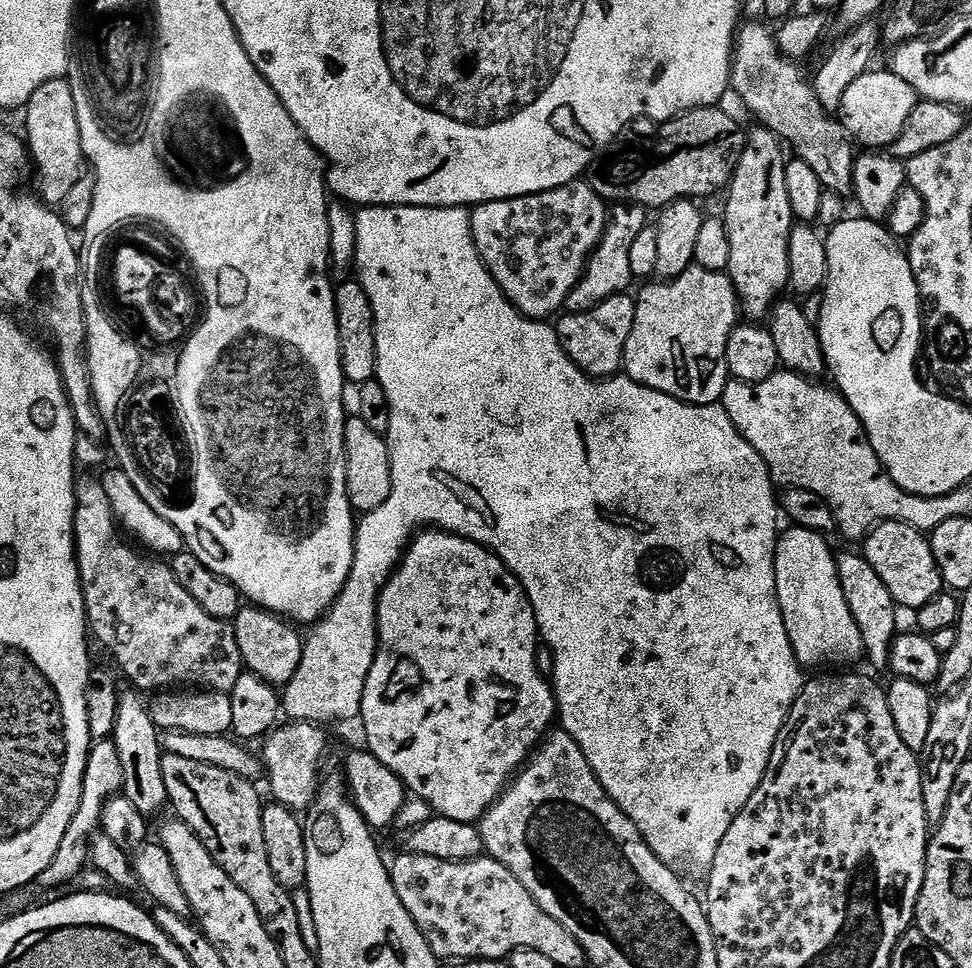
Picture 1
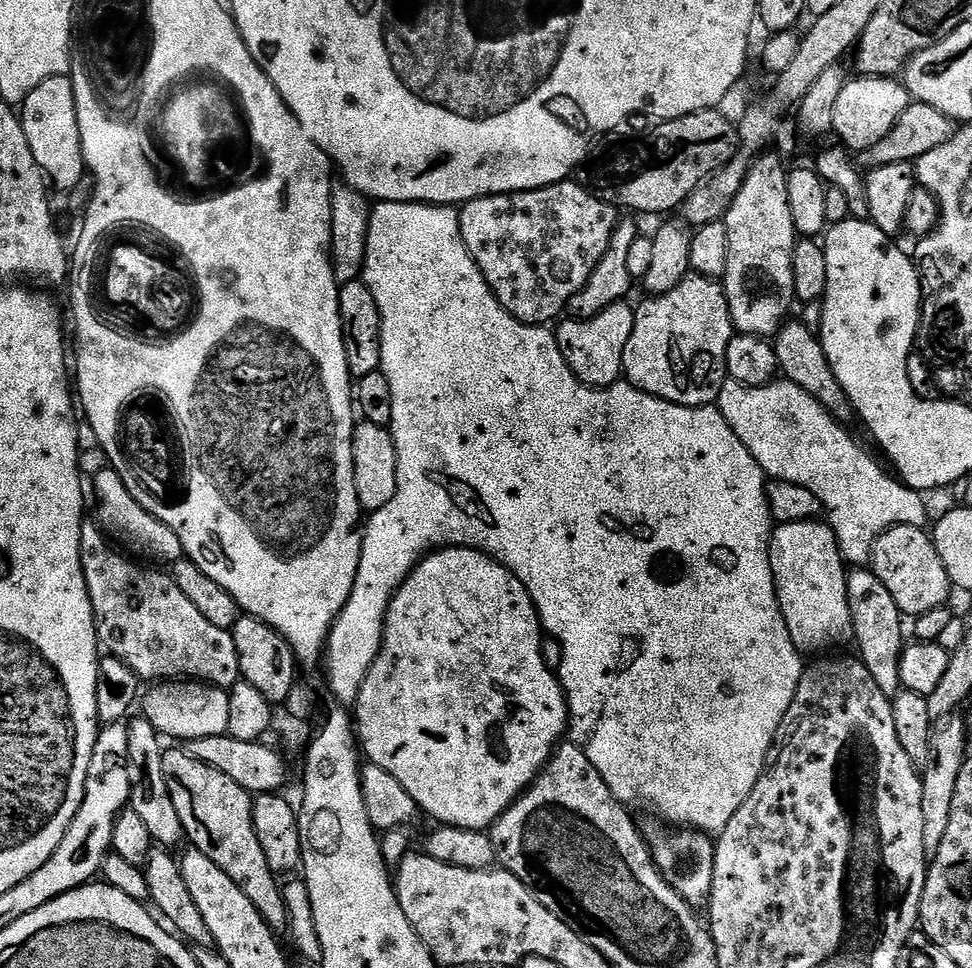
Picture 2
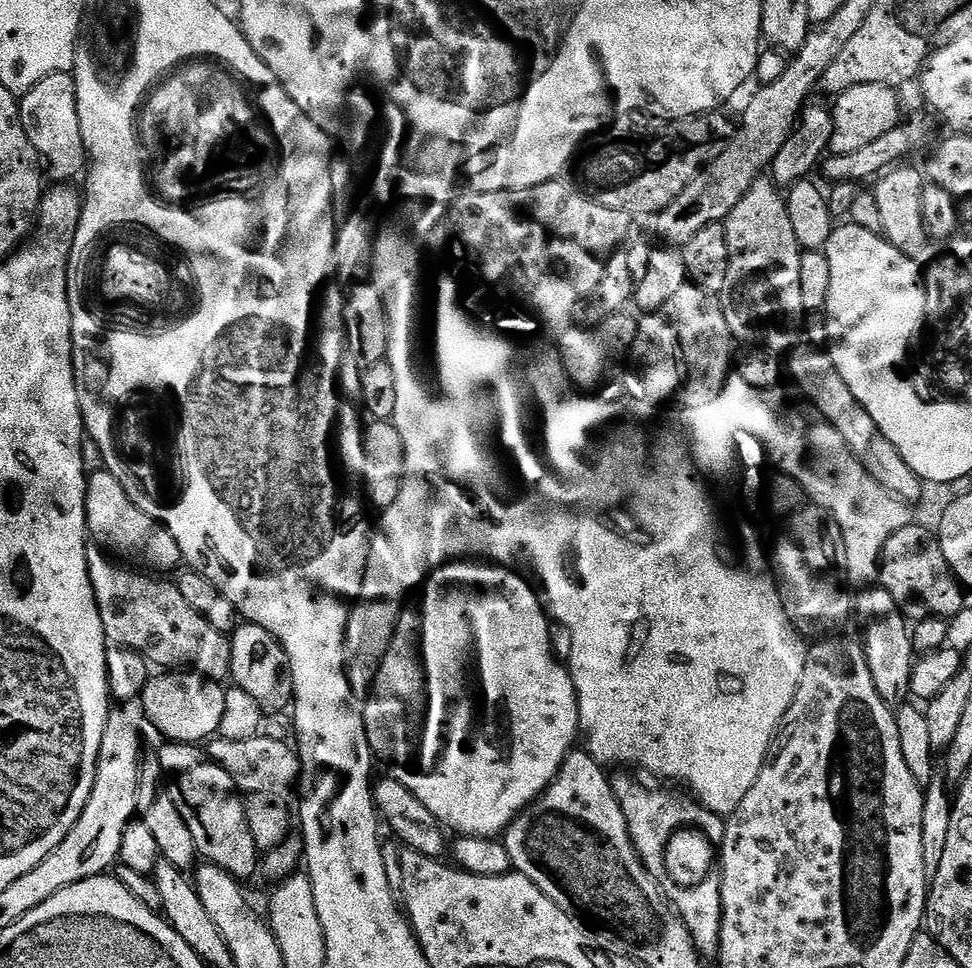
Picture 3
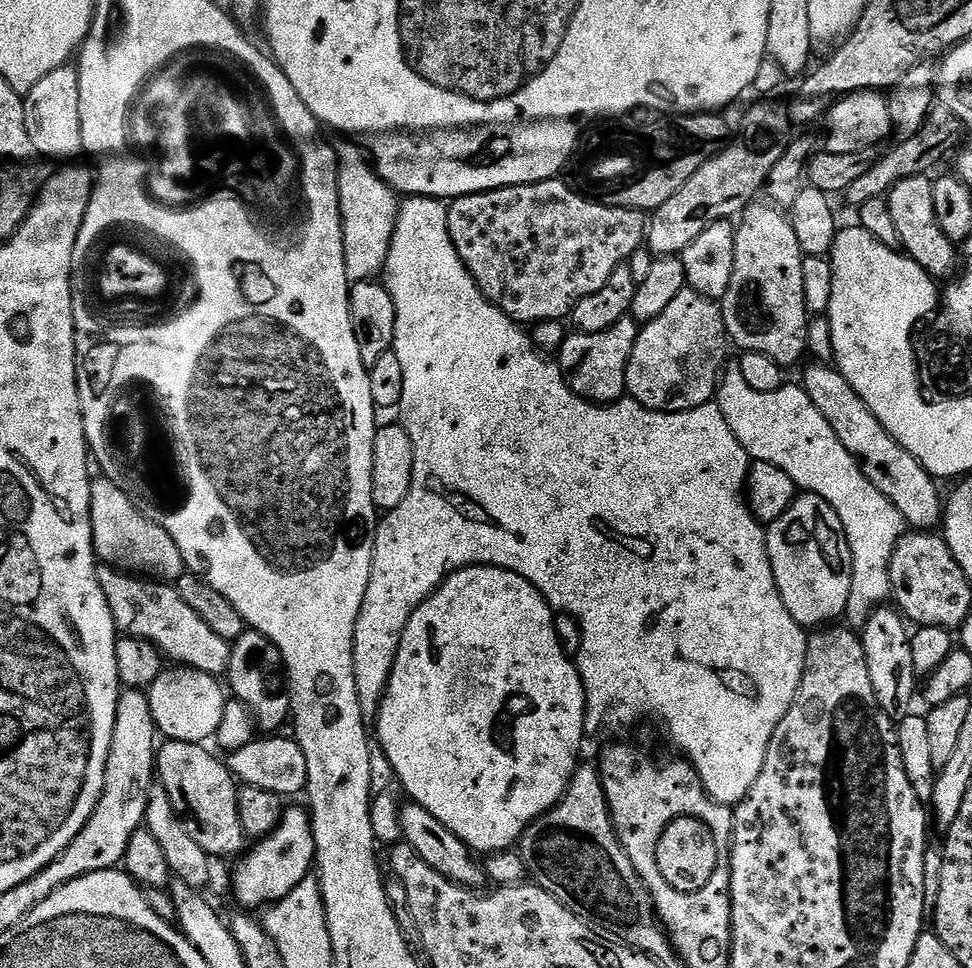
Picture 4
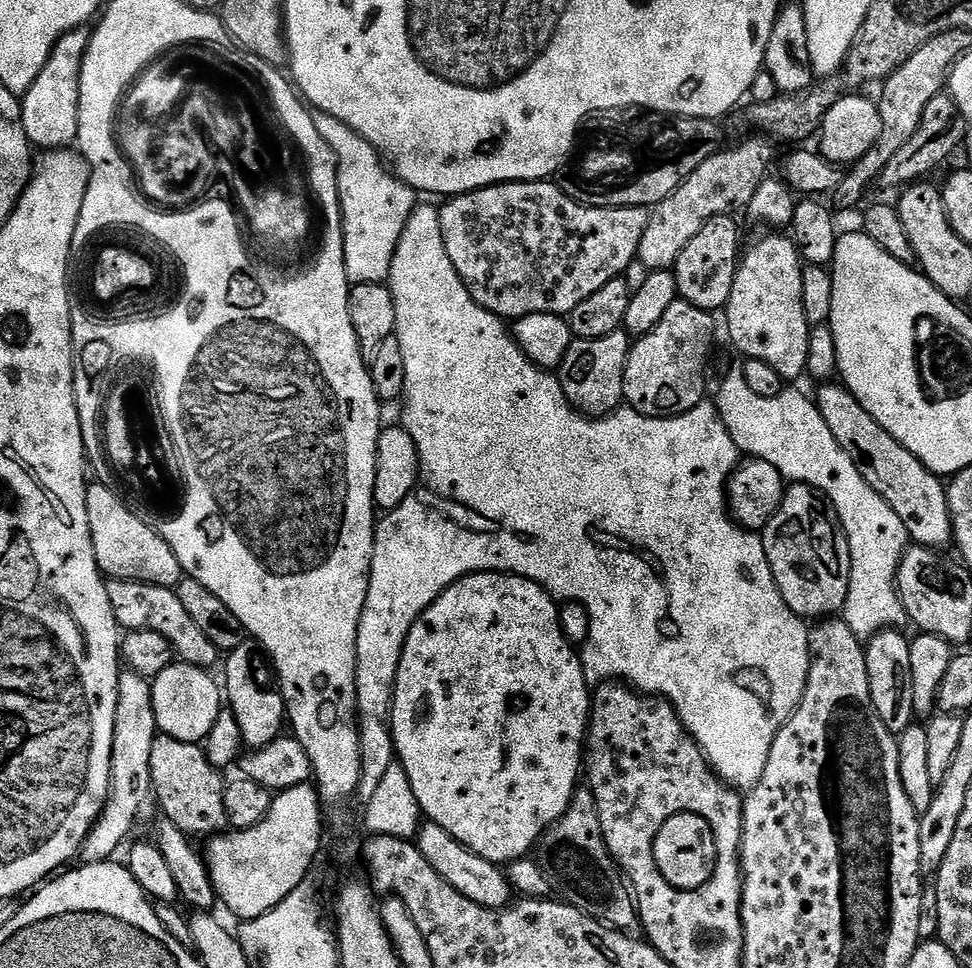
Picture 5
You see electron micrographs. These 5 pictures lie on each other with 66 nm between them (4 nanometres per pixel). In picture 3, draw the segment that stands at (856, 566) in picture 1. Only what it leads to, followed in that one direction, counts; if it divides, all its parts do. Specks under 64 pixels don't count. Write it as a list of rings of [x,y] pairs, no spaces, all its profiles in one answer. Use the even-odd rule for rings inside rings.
[[[868,586],[865,592],[855,597],[854,612],[864,624],[862,643],[866,662],[870,666],[870,678],[874,678],[874,687],[878,690],[878,698],[886,702],[886,706],[899,710],[909,703],[912,691],[910,690],[910,674],[914,663],[912,650],[912,628],[898,602],[890,598],[889,592],[879,586]]]

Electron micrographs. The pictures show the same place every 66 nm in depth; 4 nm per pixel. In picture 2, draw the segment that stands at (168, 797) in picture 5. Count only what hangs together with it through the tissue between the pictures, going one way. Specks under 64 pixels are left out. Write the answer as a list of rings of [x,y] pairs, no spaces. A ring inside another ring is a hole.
[[[172,746],[165,751],[162,770],[166,774],[166,786],[170,786],[170,798],[174,798],[174,810],[178,810],[178,818],[182,818],[187,843],[195,851],[206,854],[206,858],[210,858],[218,870],[234,878],[238,890],[242,890],[242,894],[254,902],[273,932],[287,933],[288,911],[282,884],[276,881],[279,880],[277,873],[268,868],[258,834],[254,834],[253,793],[226,778],[222,770],[214,770],[214,766],[198,762],[198,758],[180,746]]]

